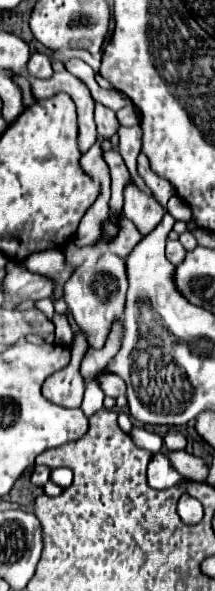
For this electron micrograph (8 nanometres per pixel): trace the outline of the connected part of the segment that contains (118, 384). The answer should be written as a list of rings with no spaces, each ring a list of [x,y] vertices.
[[[100,374],[98,380],[100,380],[100,384],[102,384],[104,390],[116,390],[118,396],[126,394],[126,384],[124,384],[124,380],[122,380],[120,376],[114,376],[114,374]]]

